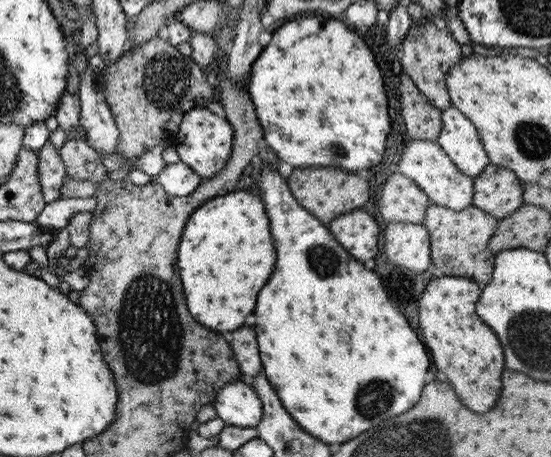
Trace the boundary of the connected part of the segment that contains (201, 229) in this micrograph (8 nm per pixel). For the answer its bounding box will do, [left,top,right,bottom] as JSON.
[177,190,275,336]

